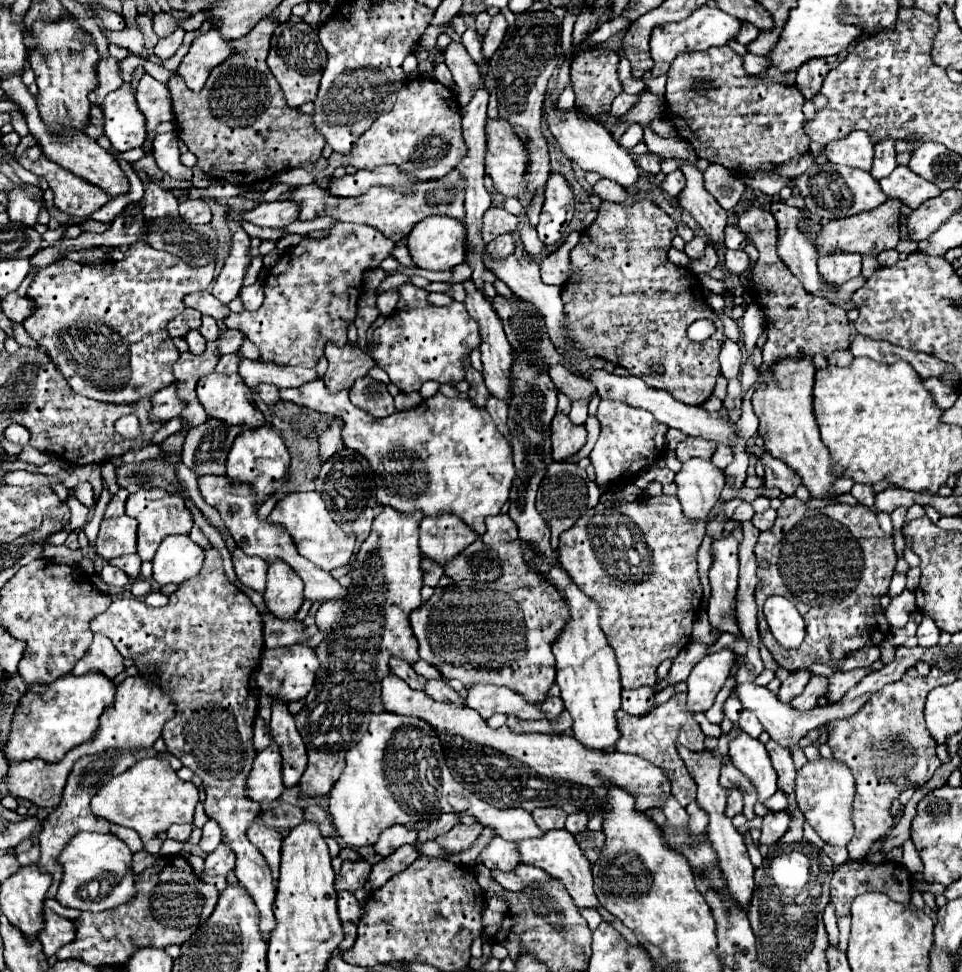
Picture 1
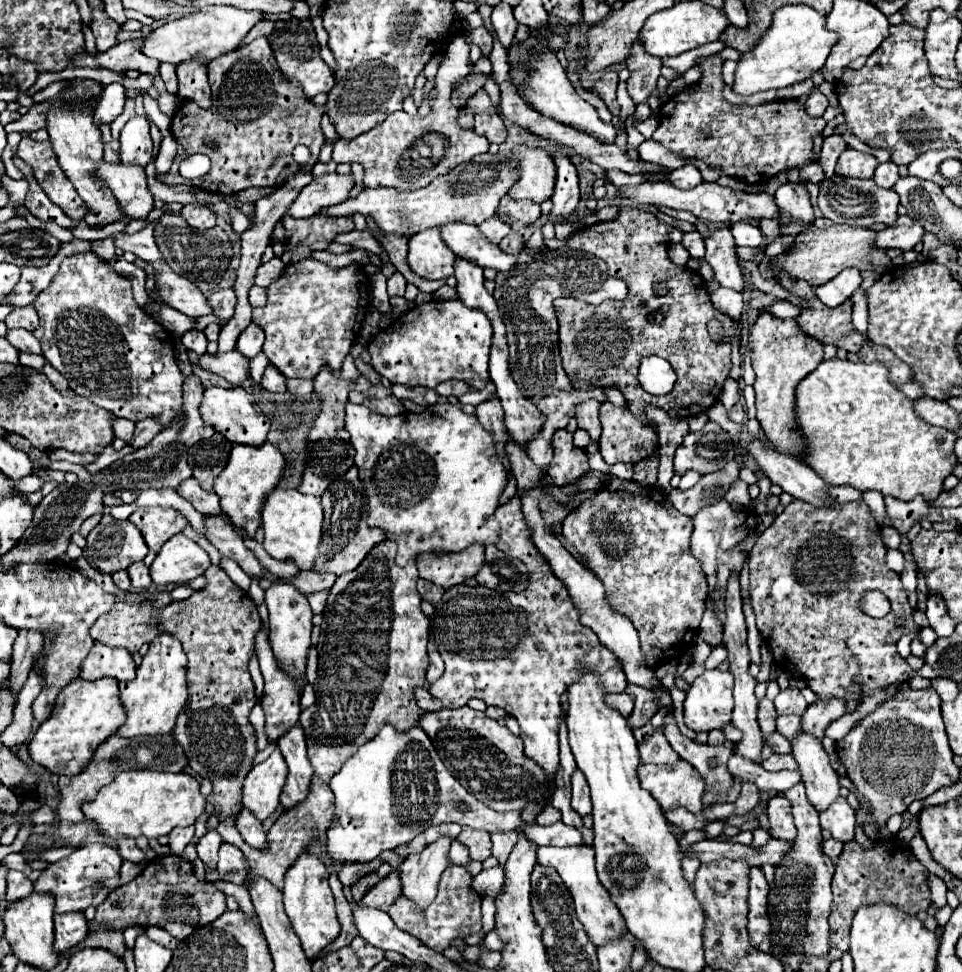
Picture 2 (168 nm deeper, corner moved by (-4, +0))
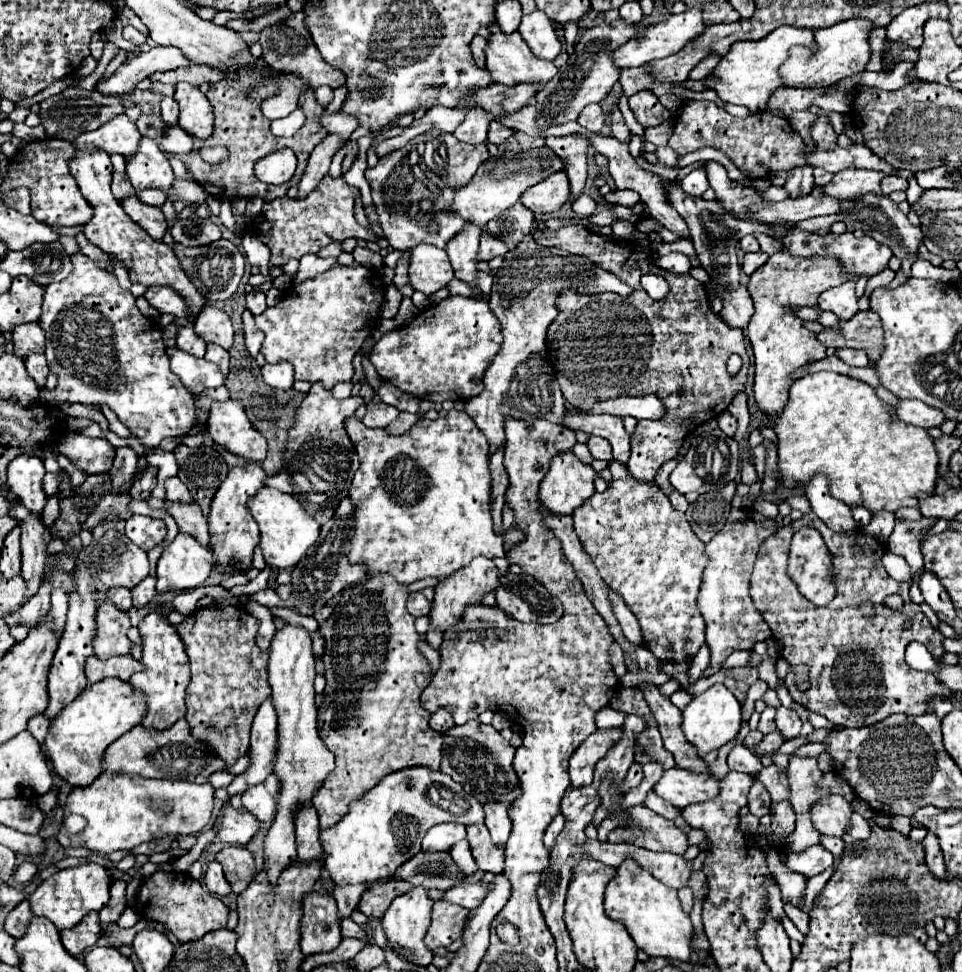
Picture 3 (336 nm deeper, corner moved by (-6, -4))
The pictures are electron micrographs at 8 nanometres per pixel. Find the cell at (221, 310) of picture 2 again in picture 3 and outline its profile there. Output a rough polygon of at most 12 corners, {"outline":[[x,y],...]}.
{"outline":[[205,304],[195,332],[205,340],[231,348],[233,326],[227,312]]}

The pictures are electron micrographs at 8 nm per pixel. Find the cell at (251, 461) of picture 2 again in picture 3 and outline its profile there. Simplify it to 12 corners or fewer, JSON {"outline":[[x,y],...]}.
{"outline":[[259,462],[229,470],[209,530],[217,570],[249,568],[259,526],[247,502],[265,486]]}

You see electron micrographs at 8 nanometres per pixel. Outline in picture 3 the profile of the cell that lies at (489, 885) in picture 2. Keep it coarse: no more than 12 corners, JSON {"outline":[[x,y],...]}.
{"outline":[[491,882],[459,884],[445,892],[445,900],[463,908],[477,908]]}

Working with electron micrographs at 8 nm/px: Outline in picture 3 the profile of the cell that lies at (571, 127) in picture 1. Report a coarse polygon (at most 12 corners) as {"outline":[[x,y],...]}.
{"outline":[[491,26],[487,70],[505,86],[537,92],[559,72],[521,34]]}

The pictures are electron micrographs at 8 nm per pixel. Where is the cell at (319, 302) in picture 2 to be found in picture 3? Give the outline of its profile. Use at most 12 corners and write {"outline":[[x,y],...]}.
{"outline":[[365,266],[293,284],[255,316],[269,364],[333,388],[379,320]]}

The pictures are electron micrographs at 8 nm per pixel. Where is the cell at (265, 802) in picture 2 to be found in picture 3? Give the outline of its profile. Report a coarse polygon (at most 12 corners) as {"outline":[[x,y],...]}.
{"outline":[[271,774],[243,792],[259,822],[273,822],[281,782]]}

